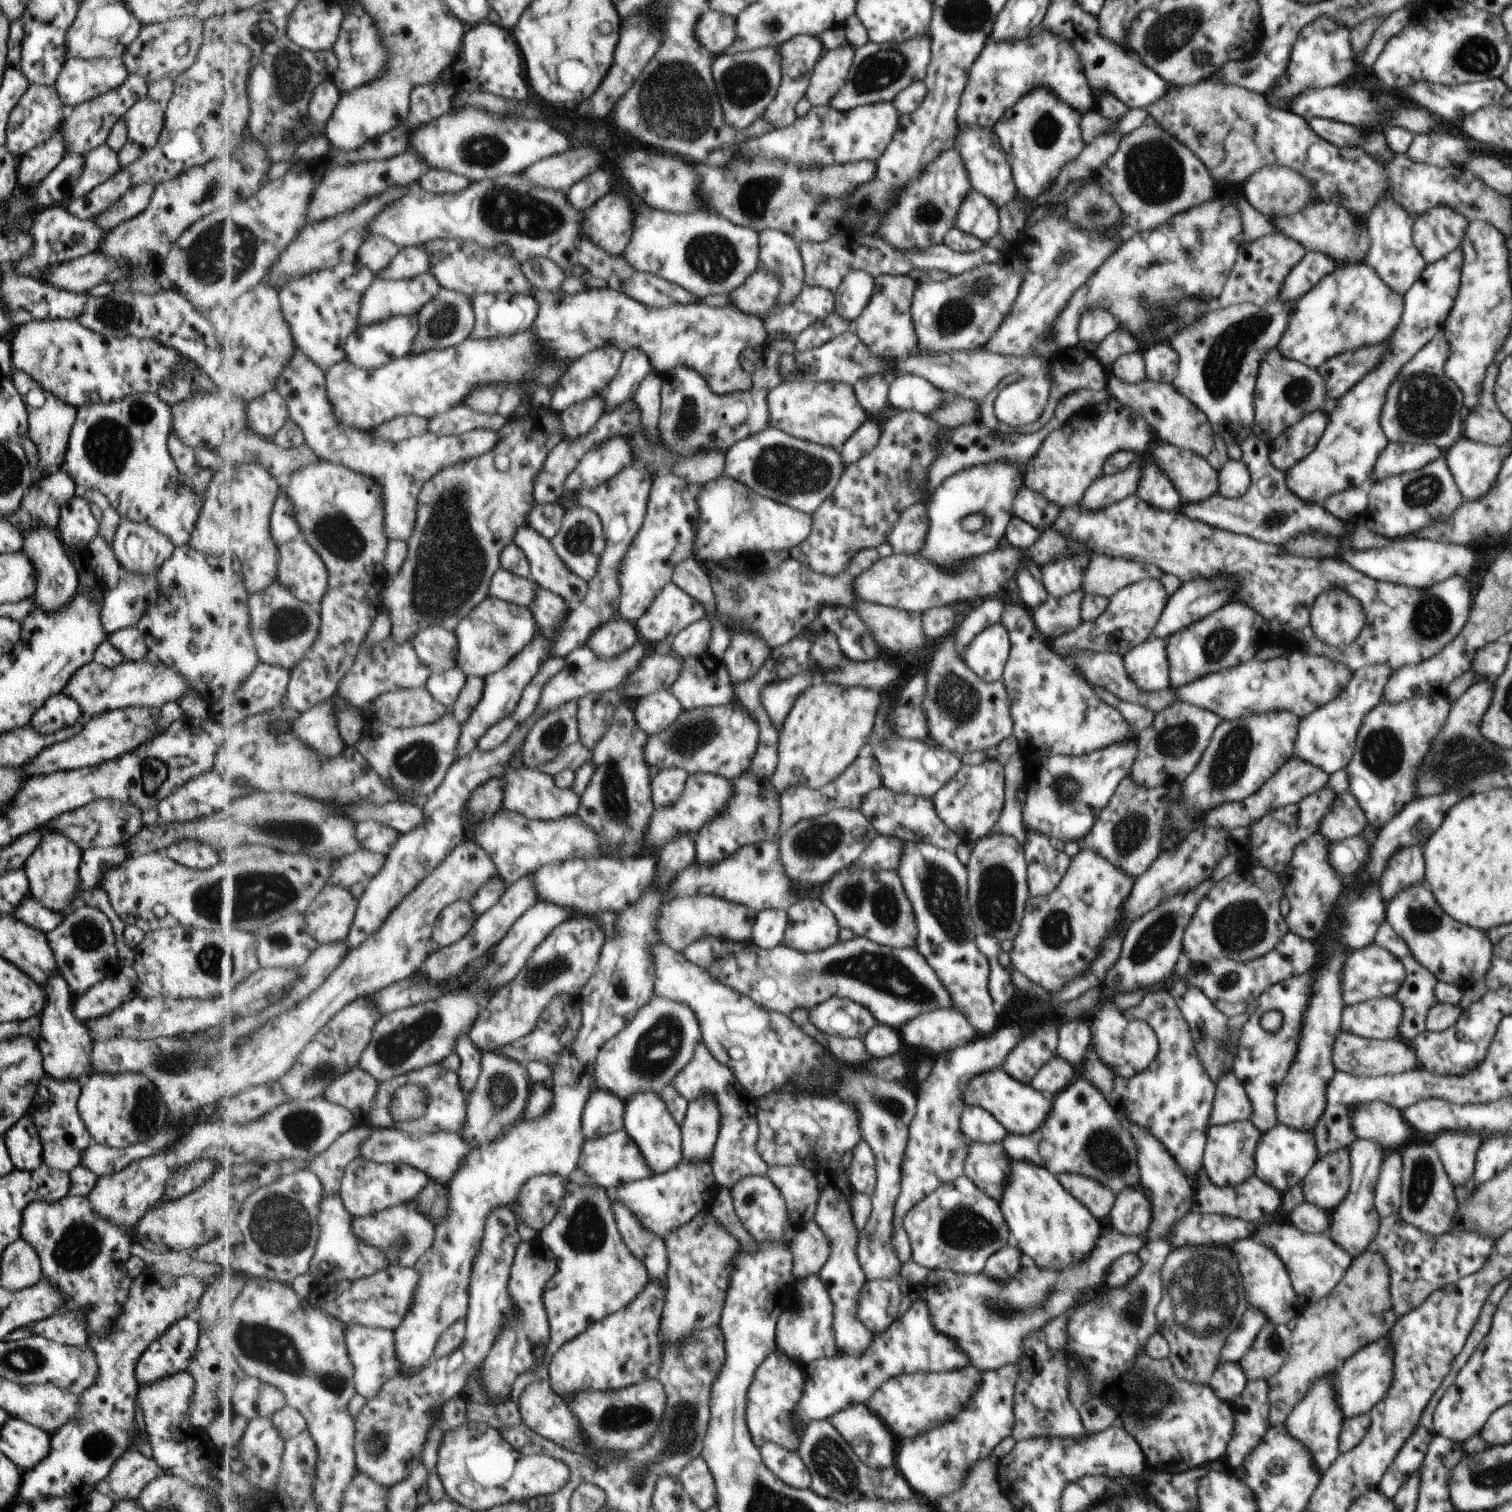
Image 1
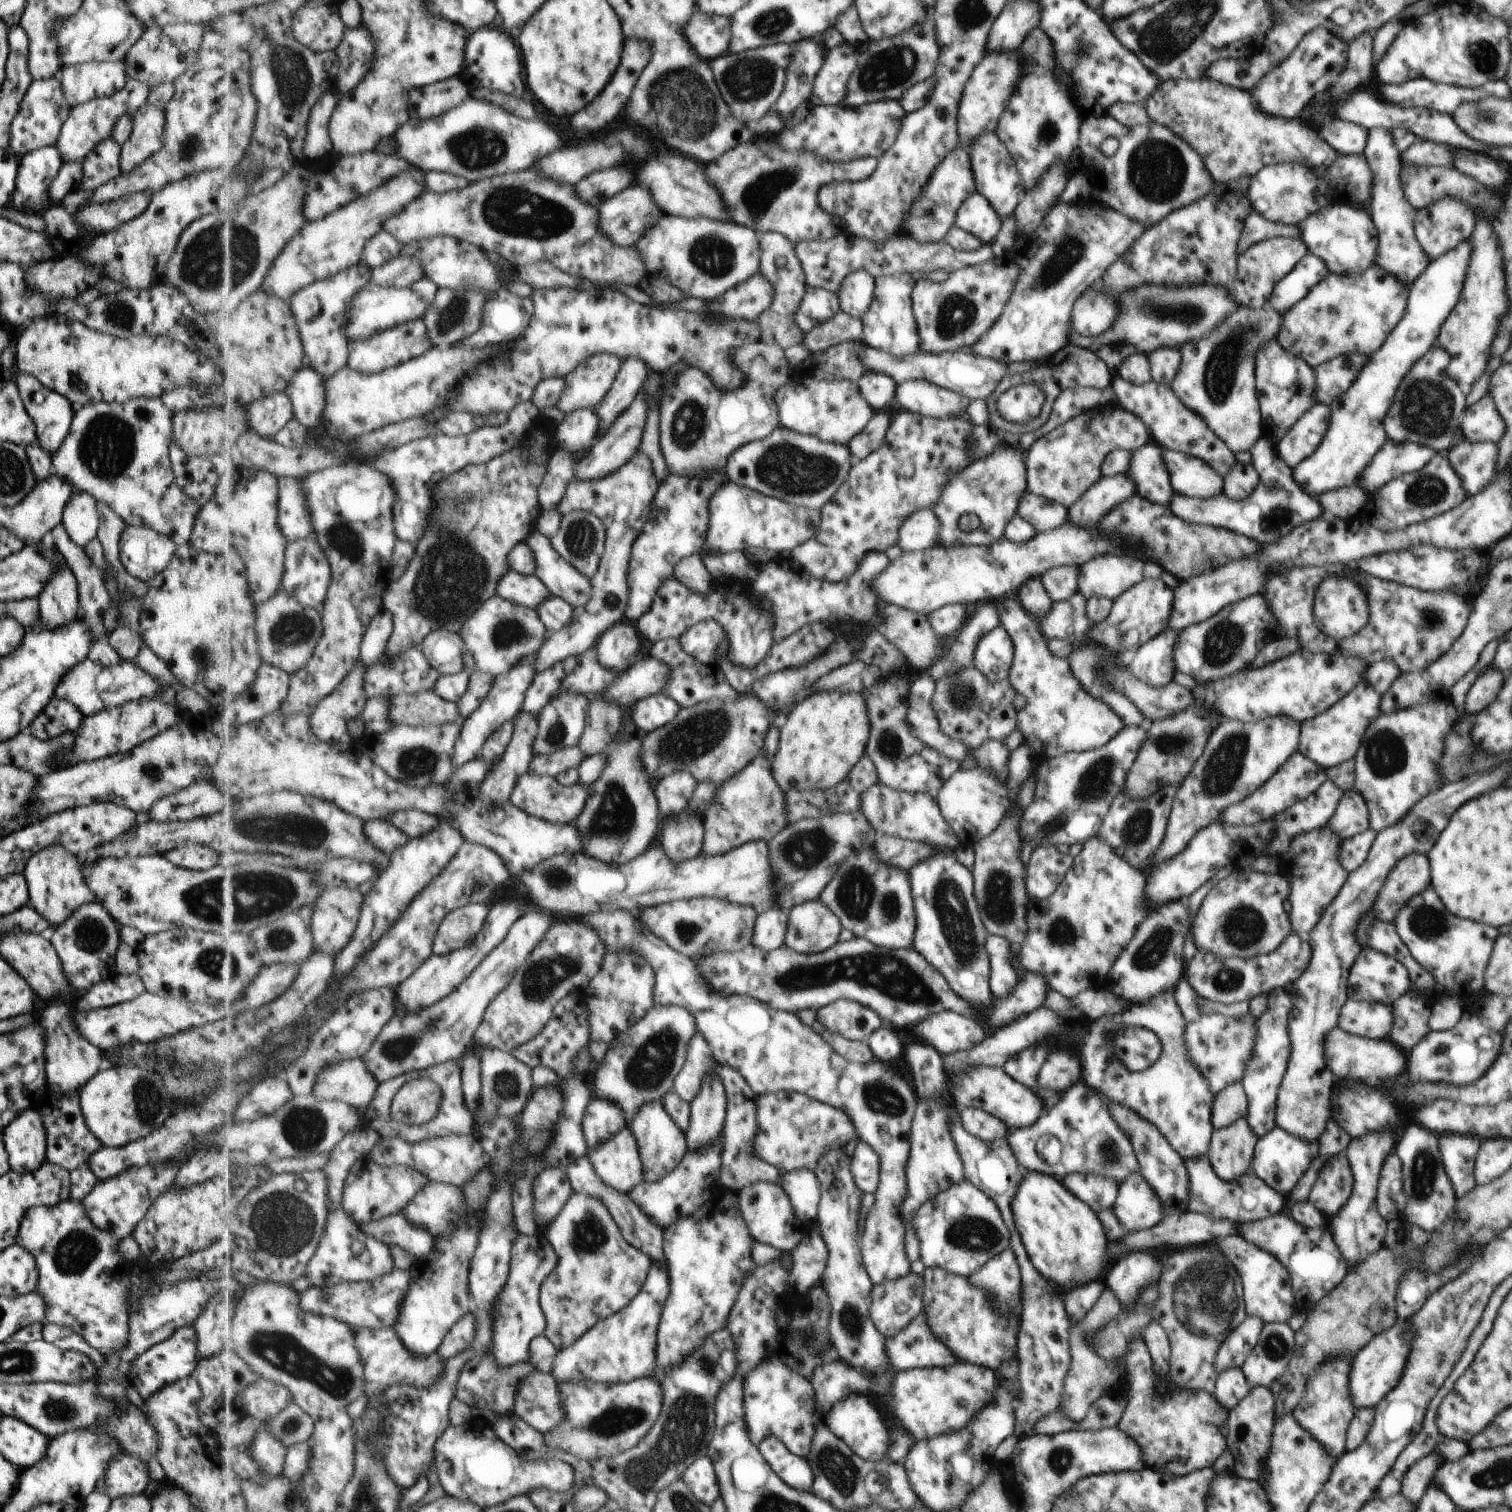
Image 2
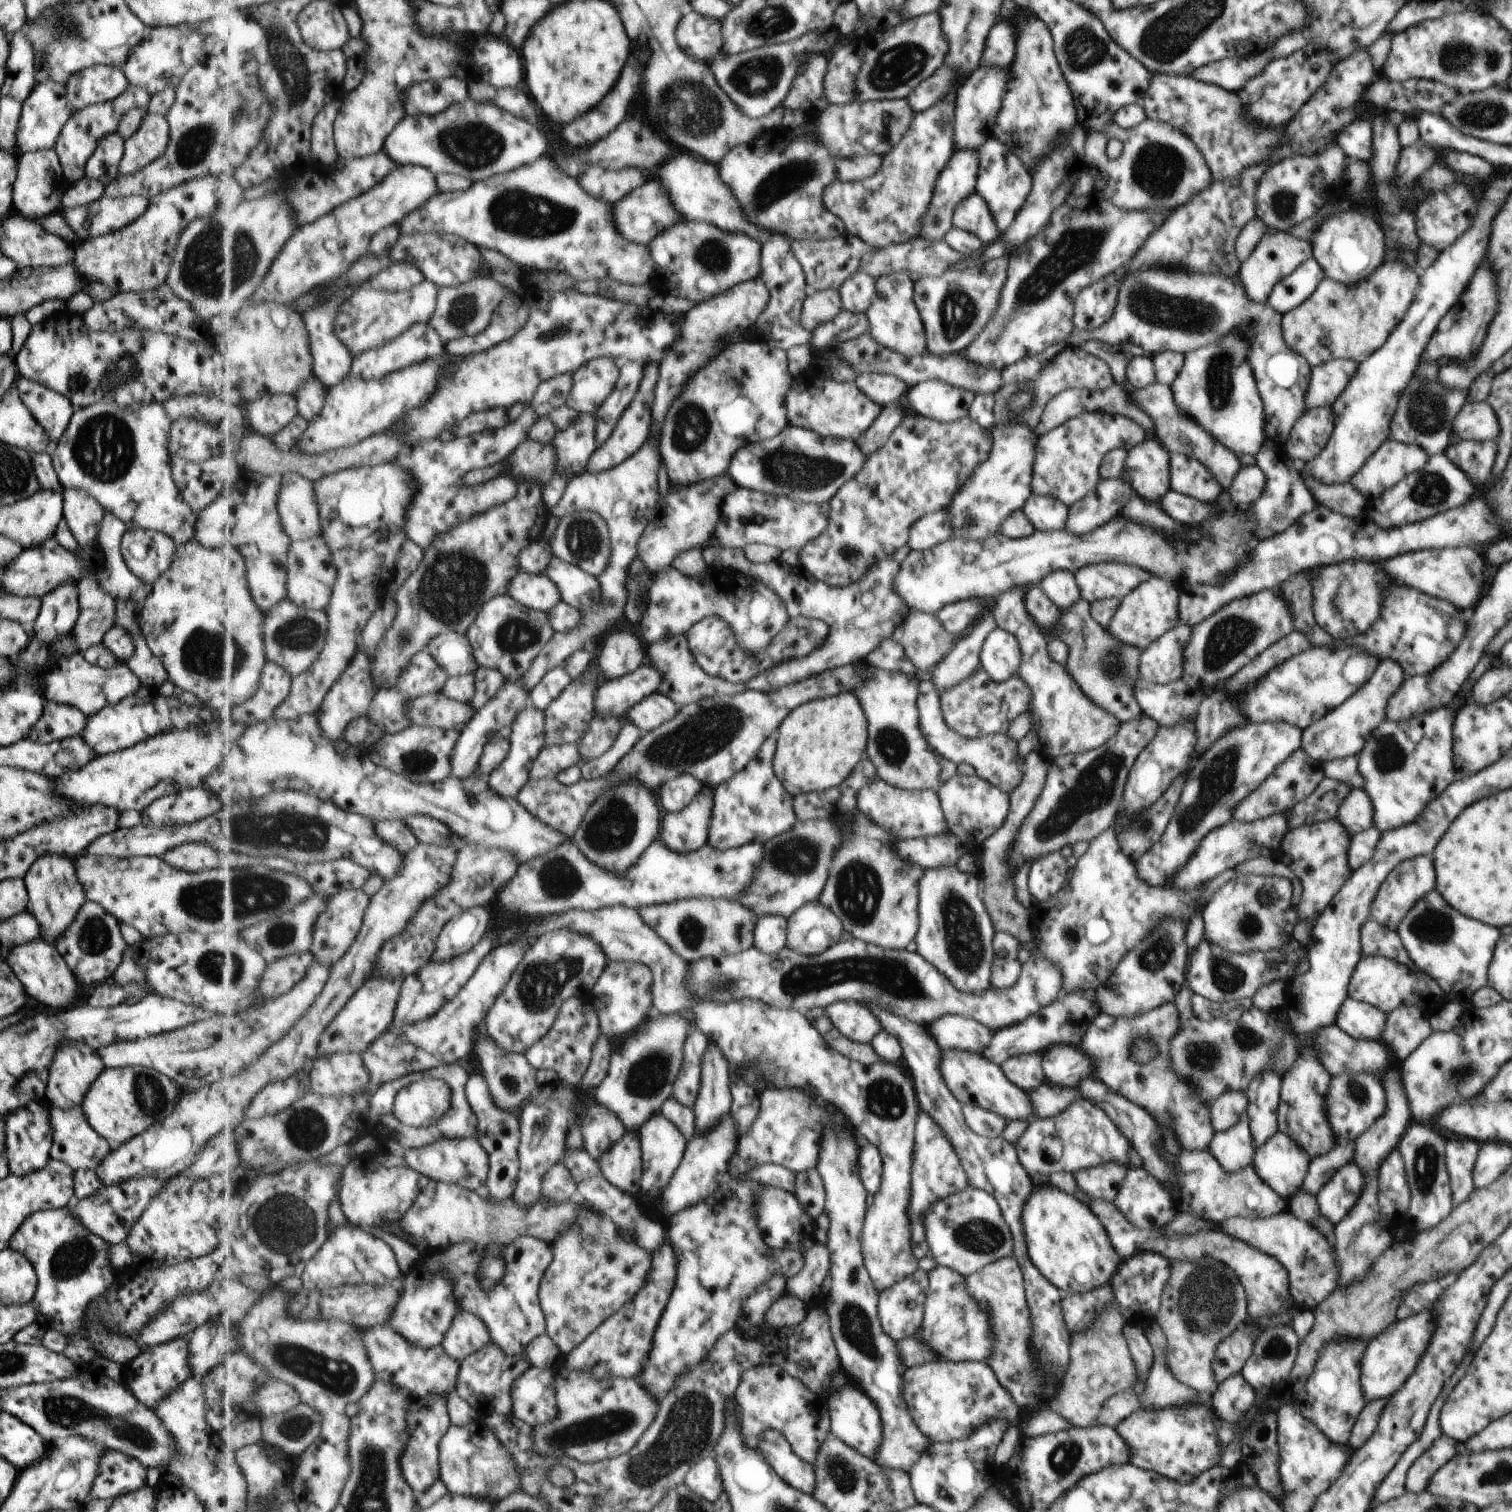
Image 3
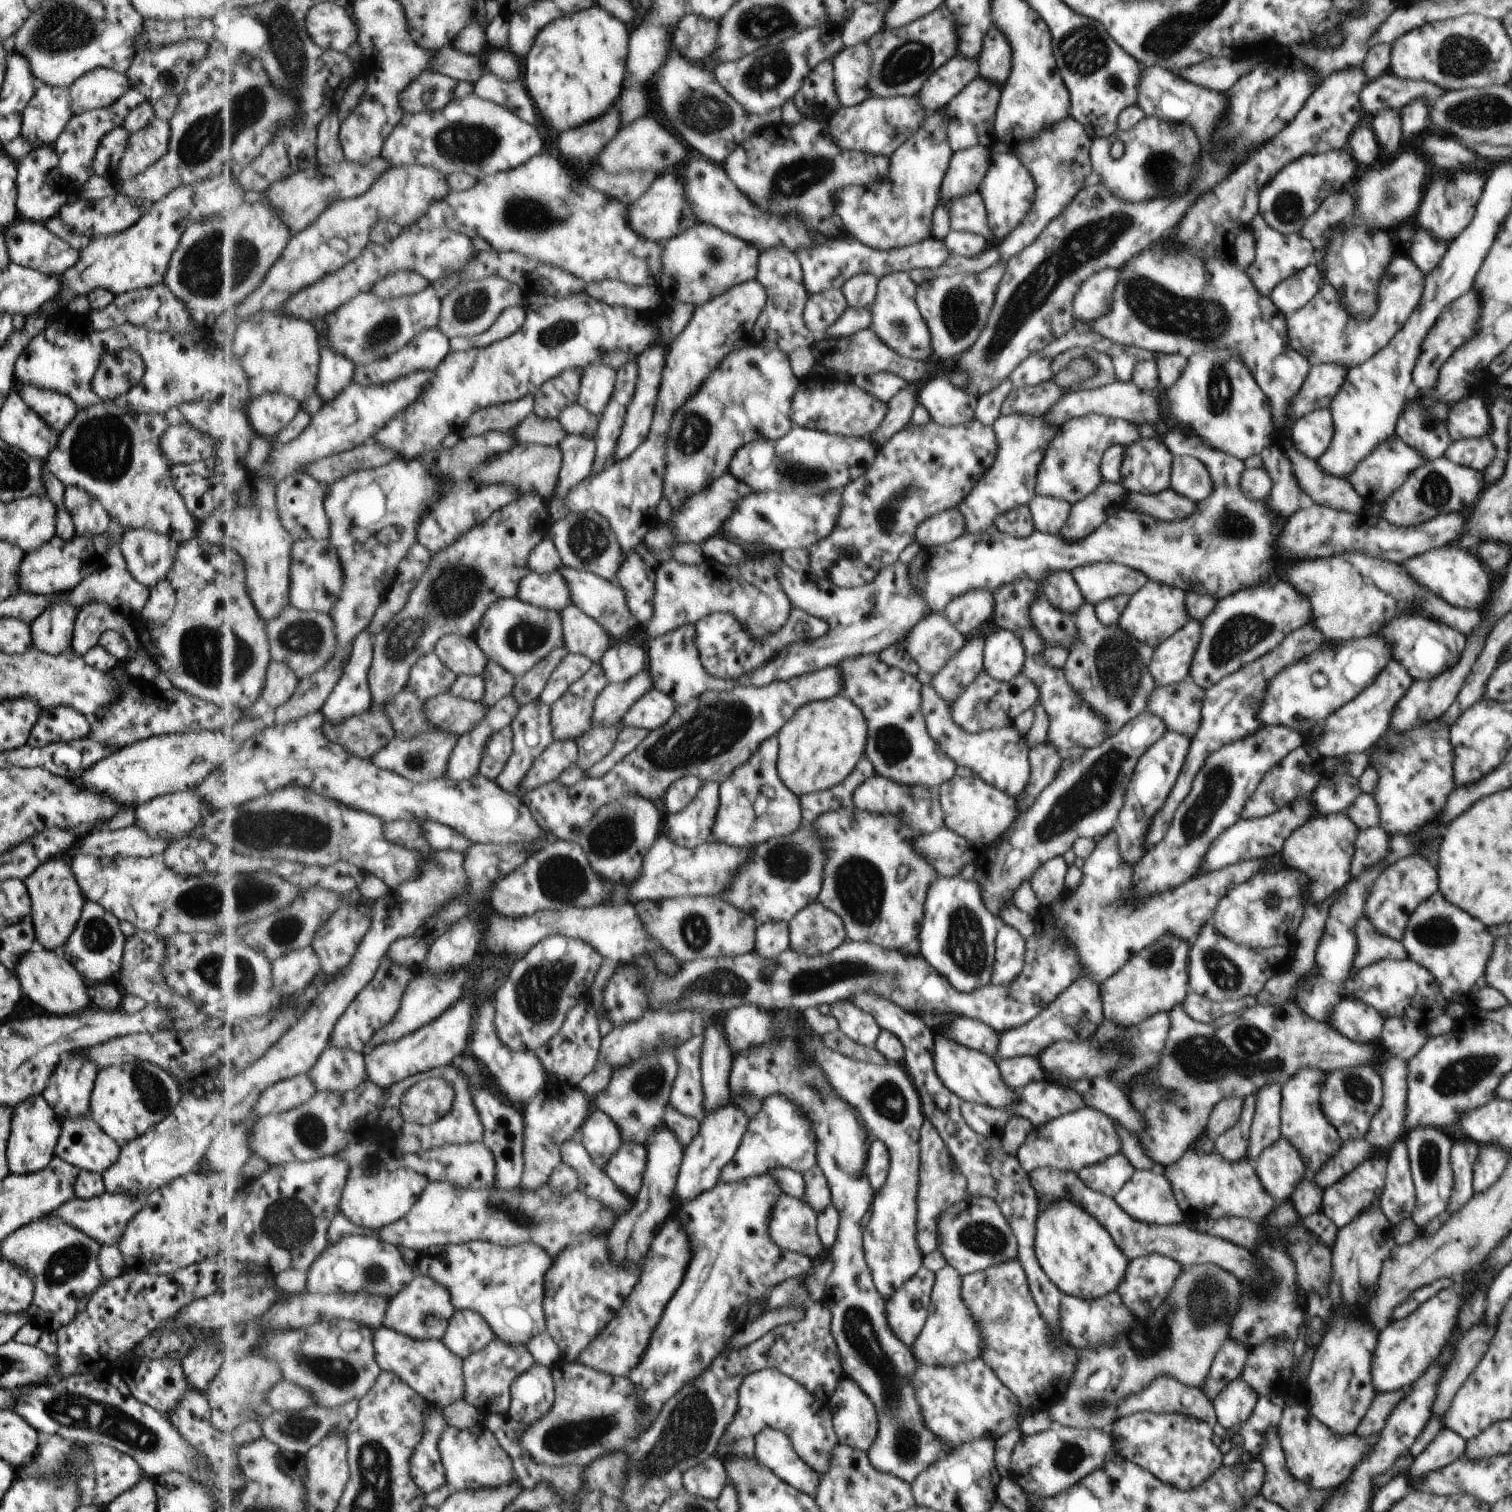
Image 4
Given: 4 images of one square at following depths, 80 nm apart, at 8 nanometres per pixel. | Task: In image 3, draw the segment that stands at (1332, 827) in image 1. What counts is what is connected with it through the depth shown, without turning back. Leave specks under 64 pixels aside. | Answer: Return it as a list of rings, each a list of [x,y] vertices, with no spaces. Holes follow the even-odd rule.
[[[1352,788],[1339,805],[1336,818],[1349,834],[1355,834],[1372,826],[1372,804],[1363,789]]]

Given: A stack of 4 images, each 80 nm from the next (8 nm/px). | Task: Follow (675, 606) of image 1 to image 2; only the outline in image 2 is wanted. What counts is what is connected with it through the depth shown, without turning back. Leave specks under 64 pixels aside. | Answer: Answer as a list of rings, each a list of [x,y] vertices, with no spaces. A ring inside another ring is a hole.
[[[674,574],[659,588],[650,609],[634,624],[641,638],[656,643],[669,637],[682,637],[698,622],[715,619],[725,627],[729,640],[731,662],[753,669],[770,654],[773,641],[773,614],[771,602],[756,597],[753,588],[739,580],[722,582],[713,577],[712,588],[707,594],[697,592],[683,584]]]

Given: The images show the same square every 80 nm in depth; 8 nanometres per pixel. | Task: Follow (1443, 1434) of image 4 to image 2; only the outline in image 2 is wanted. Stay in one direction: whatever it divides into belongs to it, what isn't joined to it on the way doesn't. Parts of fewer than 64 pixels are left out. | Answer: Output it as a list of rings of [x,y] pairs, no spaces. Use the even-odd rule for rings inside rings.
[[[1429,1452],[1416,1460],[1405,1472],[1401,1481],[1400,1490],[1408,1501],[1417,1504],[1418,1500],[1424,1495],[1426,1488],[1433,1481],[1434,1474],[1439,1465],[1443,1463],[1439,1453]]]

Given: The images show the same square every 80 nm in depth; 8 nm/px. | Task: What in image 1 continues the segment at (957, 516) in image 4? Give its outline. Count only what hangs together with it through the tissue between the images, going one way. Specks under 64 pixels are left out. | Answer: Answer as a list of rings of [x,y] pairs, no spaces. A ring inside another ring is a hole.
[[[921,502],[899,513],[898,522],[890,530],[887,543],[894,554],[919,553],[923,548],[927,531],[928,516],[924,502]]]

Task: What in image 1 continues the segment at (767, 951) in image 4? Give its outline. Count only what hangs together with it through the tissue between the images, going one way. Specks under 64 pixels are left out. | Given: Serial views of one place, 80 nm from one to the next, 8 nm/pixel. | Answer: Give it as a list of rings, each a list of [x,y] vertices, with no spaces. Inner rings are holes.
[[[765,909],[757,913],[751,943],[764,949],[785,944],[787,927],[790,925],[788,911]]]

